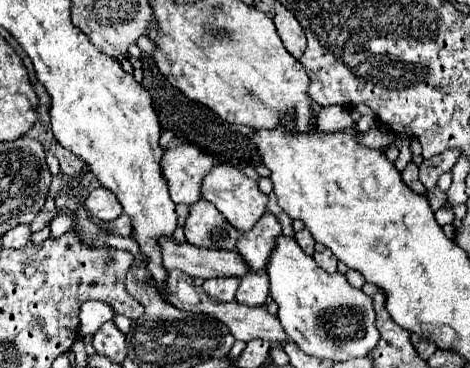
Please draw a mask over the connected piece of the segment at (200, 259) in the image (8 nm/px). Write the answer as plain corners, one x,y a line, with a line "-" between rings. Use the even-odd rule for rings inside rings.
173,238
161,240
163,250
163,266
167,270
183,270
191,278
217,278
217,276
233,276
243,278
249,274
245,262
235,250
205,250
191,244
175,244

